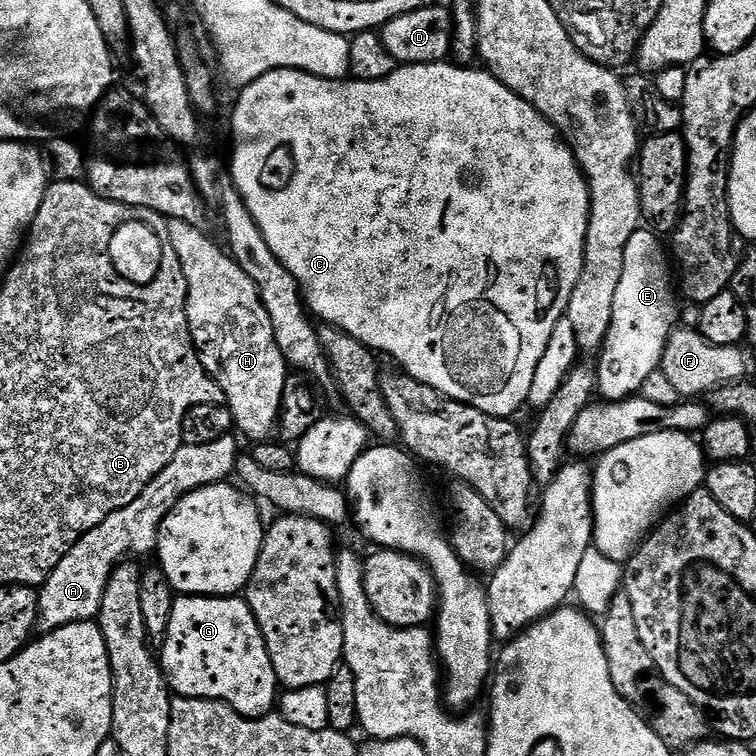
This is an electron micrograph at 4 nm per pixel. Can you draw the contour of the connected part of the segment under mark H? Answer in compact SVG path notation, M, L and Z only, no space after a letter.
M168 220L168 229L170 230L170 244L174 246L174 254L178 254L178 262L182 262L182 274L186 274L186 286L188 287L187 309L188 309L188 329L192 335L192 345L196 347L196 352L200 355L202 366L214 382L218 382L218 386L222 390L224 399L228 405L228 409L232 411L232 423L238 429L241 437L249 436L249 441L264 442L269 439L268 436L277 431L278 421L280 419L280 403L282 402L282 390L286 386L286 378L290 374L290 365L284 361L282 350L278 350L278 342L274 338L274 326L270 322L270 314L266 314L266 306L262 306L262 298L260 291L256 289L256 283L248 277L246 270L242 270L242 266L238 266L238 262L233 260L231 255L223 247L220 248L207 235L207 231L190 226L181 220Z

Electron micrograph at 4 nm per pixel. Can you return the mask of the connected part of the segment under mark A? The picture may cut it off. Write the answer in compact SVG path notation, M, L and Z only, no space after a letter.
M229 434L218 438L218 442L206 442L202 446L184 444L178 454L174 454L172 461L148 483L146 490L142 490L142 494L130 502L130 506L114 510L106 522L87 532L70 549L66 558L62 558L62 562L58 562L58 566L54 566L54 570L48 573L48 581L39 585L37 629L45 633L83 620L95 621L102 606L102 594L106 594L106 582L110 582L110 574L116 565L129 553L141 558L155 549L162 522L180 501L180 497L199 488L227 481L235 473L236 460L242 452L235 439L235 435Z

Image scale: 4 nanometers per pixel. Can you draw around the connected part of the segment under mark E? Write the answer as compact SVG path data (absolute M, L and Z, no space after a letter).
M641 226L634 234L630 234L630 242L626 242L626 250L622 254L622 278L618 281L618 290L614 294L614 318L604 339L604 347L598 353L600 364L595 365L599 395L608 402L624 400L627 396L639 393L642 382L646 382L646 378L650 378L650 374L654 374L660 368L660 359L664 356L666 342L678 324L674 268L670 263L665 241L663 244L660 240L663 239L651 228Z

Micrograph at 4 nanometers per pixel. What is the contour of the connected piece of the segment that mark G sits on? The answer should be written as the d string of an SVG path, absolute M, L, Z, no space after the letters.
M176 596L170 614L168 633L162 641L164 653L158 659L164 669L169 689L176 696L188 696L192 700L220 700L235 712L255 718L269 715L278 704L278 685L270 654L266 650L264 635L250 610L247 599L234 596Z

